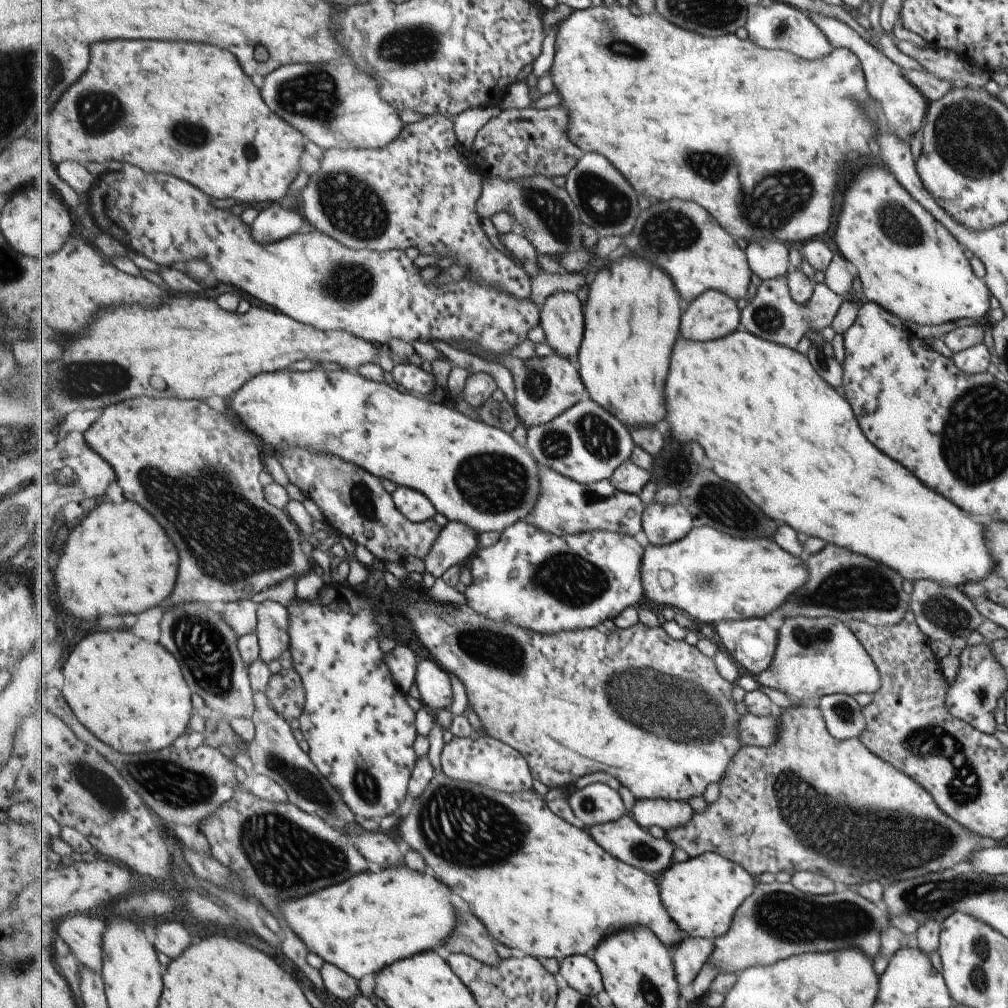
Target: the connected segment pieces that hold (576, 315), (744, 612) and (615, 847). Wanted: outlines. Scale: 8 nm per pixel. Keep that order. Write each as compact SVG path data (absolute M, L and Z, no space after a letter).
M555 292L542 308L541 327L545 331L546 343L555 348L555 352L576 363L584 339L585 315L583 304L574 292Z
M695 526L694 530L689 535L685 536L681 540L668 544L667 546L653 546L650 544L646 548L646 555L643 556L643 585L646 586L646 603L651 604L655 608L661 606L675 606L681 608L689 614L695 622L701 622L715 626L716 623L722 623L726 620L751 620L754 618L764 618L767 614L771 614L773 611L779 612L779 608L783 608L783 604L787 604L787 600L791 600L791 596L803 587L810 580L810 570L807 569L806 562L803 560L803 556L793 556L791 552L787 552L782 545L777 544L777 541L761 535L756 538L743 539L735 538L731 534L723 534L721 530L713 528L713 526Z
M630 813L622 816L622 819L617 820L617 822L595 824L594 827L586 829L598 841L599 846L607 849L607 852L617 856L619 860L633 864L635 868L643 869L652 875L662 875L674 863L675 844L666 836L662 839L651 836L649 830L644 829Z

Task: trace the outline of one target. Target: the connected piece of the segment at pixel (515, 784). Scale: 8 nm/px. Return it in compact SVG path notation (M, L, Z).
M484 732L477 740L453 736L441 756L441 771L455 780L480 784L506 793L533 790L533 775L526 756Z

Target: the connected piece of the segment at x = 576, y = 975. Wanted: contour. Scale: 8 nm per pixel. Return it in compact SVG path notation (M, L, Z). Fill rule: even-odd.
M575 955L560 963L560 974L575 990L585 996L597 996L605 991L602 972L591 955Z

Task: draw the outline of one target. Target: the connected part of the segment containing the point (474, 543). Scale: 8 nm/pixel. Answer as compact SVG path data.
M449 521L444 526L439 542L424 560L426 570L435 578L441 578L451 566L475 556L479 548L479 533L463 522Z

